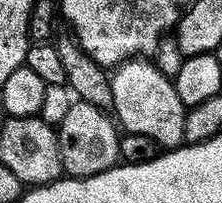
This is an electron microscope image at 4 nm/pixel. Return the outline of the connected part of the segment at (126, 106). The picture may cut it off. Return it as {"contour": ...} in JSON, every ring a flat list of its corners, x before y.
{"contour":[[144,57,130,59,115,68,110,78,111,110,125,132,142,133,142,137,154,137,154,141,158,141,164,149,175,149,184,143,184,102,178,97,175,82,169,76,163,75,155,62]]}

